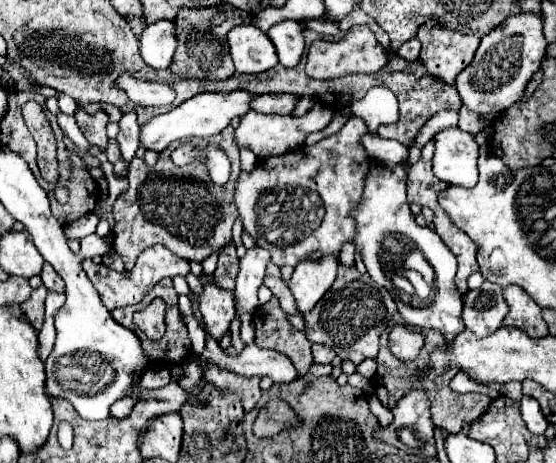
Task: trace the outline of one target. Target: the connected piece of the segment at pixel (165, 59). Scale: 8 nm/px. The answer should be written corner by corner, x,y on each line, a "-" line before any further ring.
172,21
148,25
140,37
142,59
154,69
168,69
176,51
176,33

